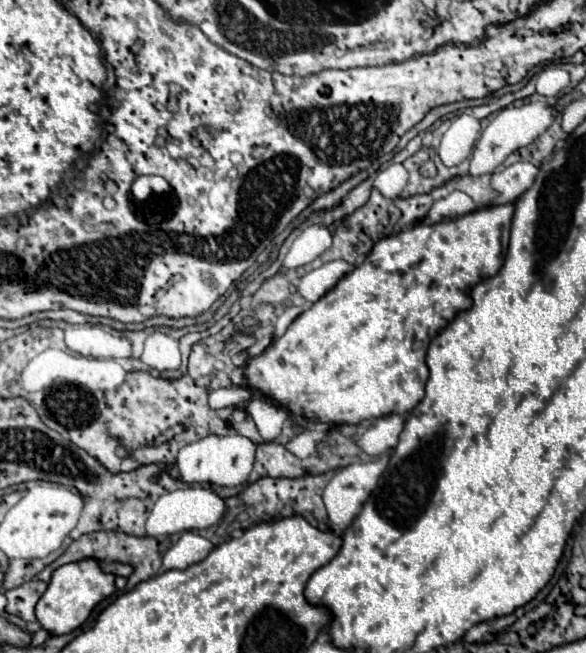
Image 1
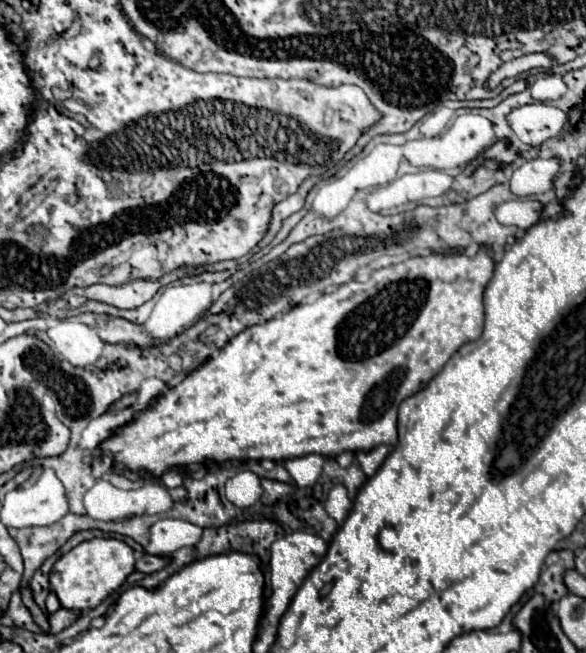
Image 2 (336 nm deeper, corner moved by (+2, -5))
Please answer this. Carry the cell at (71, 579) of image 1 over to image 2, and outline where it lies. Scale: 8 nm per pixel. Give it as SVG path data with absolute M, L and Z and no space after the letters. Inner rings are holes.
M94 537L82 541L64 553L50 573L52 591L58 595L62 607L72 611L86 611L98 607L112 591L116 591L134 571L134 549L114 537Z

